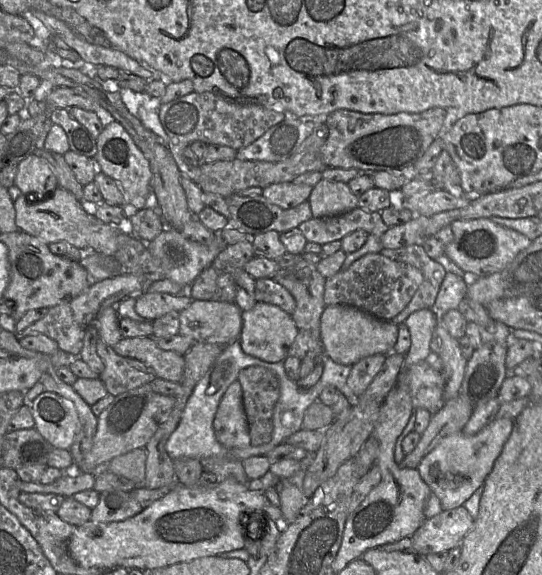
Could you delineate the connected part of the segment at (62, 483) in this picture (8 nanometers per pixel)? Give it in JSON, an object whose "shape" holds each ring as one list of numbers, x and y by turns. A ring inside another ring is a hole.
{"shape":[[68,471,50,484,40,482,19,482,23,493,54,493,64,497,72,497,75,493,93,489,96,473]]}

